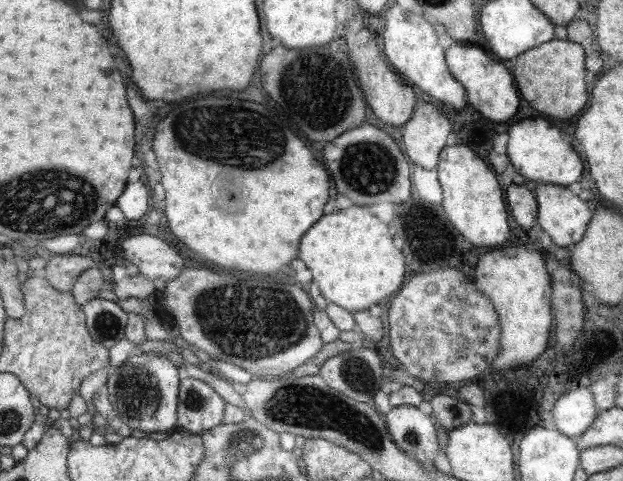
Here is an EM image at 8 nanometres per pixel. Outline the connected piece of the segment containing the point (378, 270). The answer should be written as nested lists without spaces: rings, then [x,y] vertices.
[[[342,209],[340,213],[324,215],[322,223],[302,239],[302,255],[297,259],[308,266],[313,274],[312,282],[318,284],[327,301],[350,314],[368,310],[370,305],[396,293],[404,281],[406,261],[388,233],[388,225],[368,209]]]

